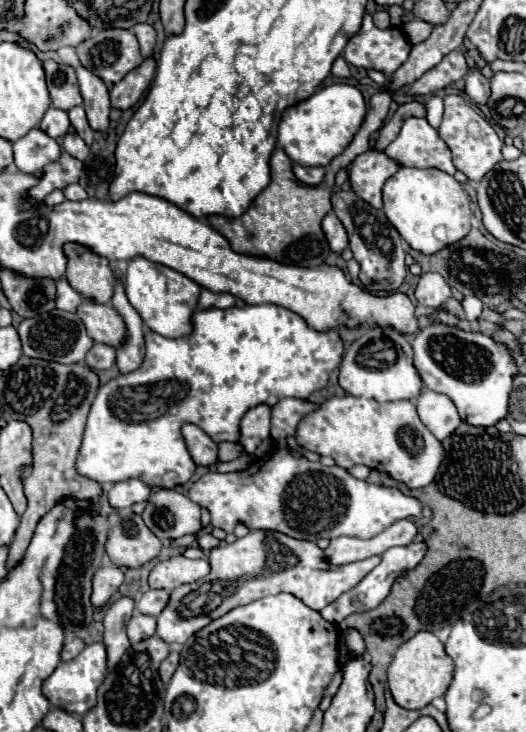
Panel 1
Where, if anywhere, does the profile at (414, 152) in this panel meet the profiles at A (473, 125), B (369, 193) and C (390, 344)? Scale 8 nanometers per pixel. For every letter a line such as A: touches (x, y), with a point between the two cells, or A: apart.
A: touches (447, 147)
B: touches (393, 157)
C: apart

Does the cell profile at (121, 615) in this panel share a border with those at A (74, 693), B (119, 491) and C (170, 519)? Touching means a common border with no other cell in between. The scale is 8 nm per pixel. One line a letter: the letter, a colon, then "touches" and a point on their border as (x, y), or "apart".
A: touches (106, 655)
B: apart
C: apart

